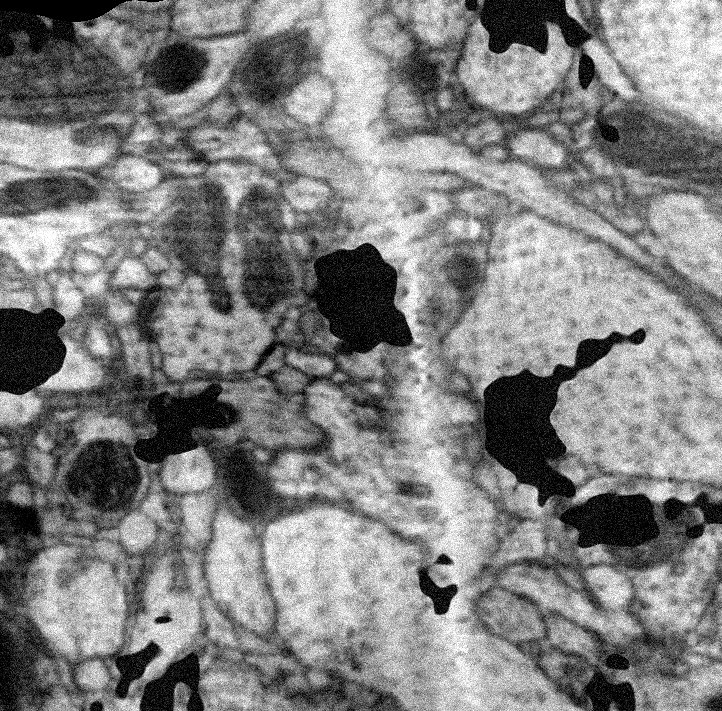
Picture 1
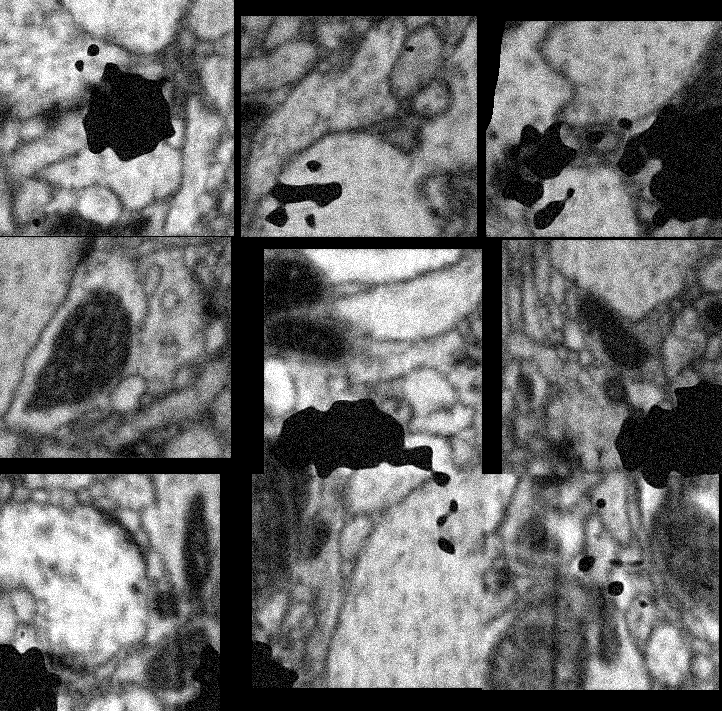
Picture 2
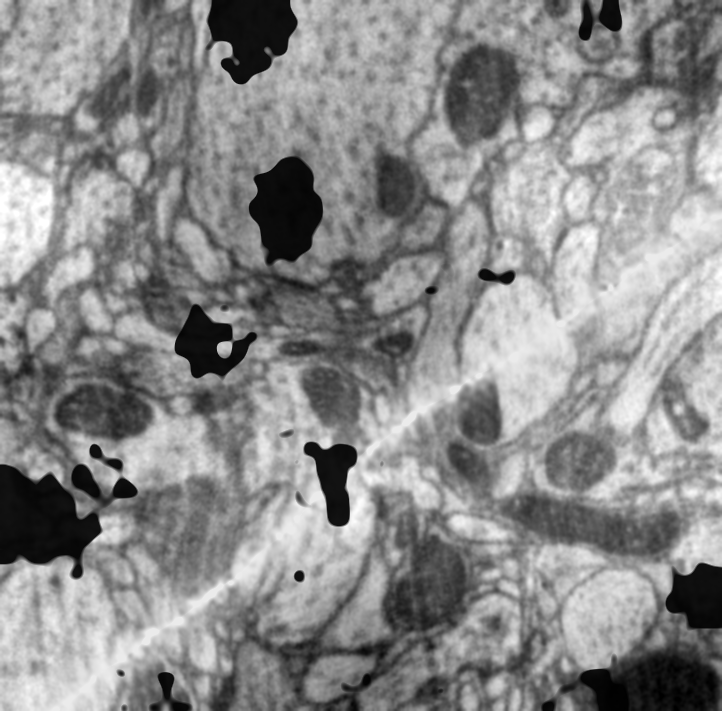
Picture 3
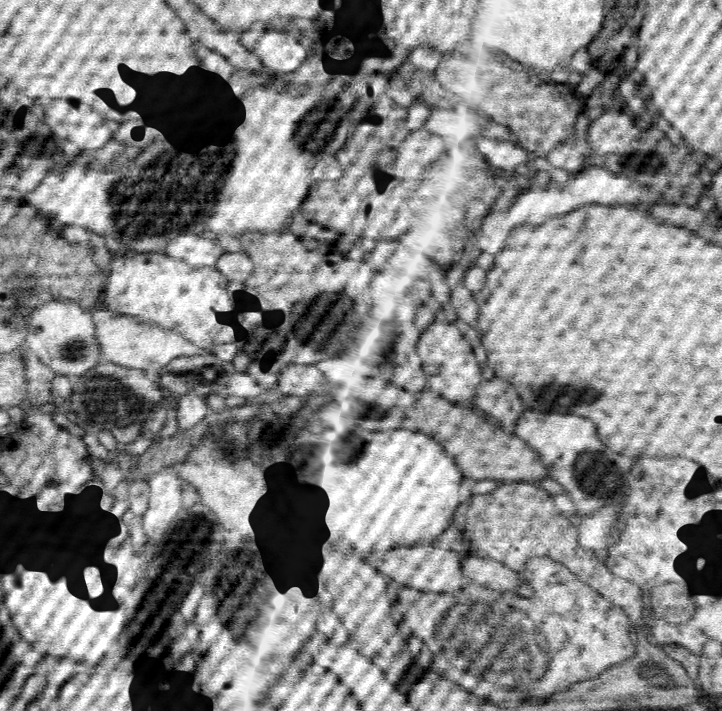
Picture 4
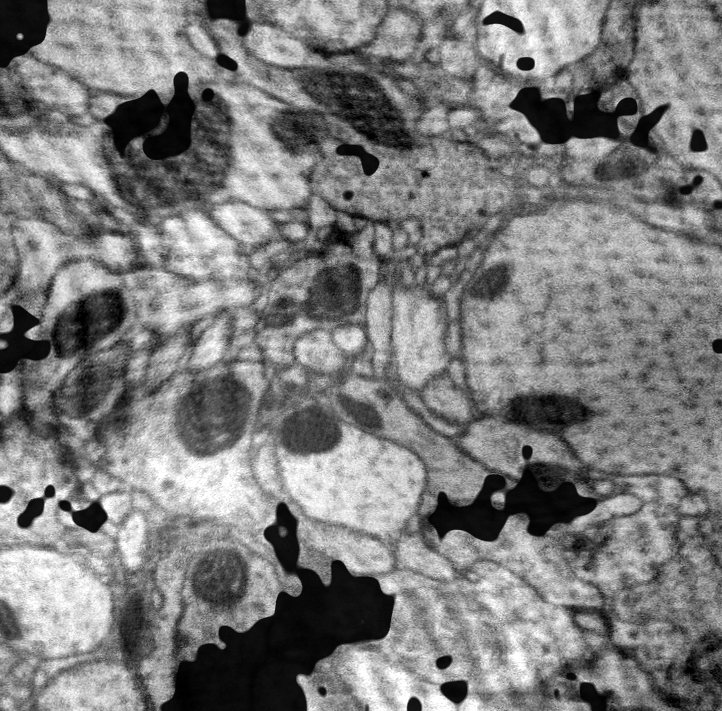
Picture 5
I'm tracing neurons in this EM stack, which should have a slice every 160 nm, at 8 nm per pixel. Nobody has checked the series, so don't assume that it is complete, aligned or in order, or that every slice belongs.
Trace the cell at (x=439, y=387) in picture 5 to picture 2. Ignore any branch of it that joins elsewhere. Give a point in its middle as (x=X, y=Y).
(x=0, y=444)

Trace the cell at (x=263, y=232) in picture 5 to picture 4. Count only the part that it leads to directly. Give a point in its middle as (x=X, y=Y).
(x=201, y=253)

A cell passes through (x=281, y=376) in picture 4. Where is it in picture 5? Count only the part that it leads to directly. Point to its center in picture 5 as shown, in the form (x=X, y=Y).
(x=317, y=348)

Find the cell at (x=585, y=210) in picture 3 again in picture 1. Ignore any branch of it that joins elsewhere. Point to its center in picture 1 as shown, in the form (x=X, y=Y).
(x=565, y=636)

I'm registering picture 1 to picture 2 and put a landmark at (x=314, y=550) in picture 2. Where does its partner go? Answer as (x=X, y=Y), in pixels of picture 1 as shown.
(x=646, y=186)

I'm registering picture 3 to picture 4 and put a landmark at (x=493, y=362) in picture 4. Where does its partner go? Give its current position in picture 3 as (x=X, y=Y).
(x=363, y=248)

